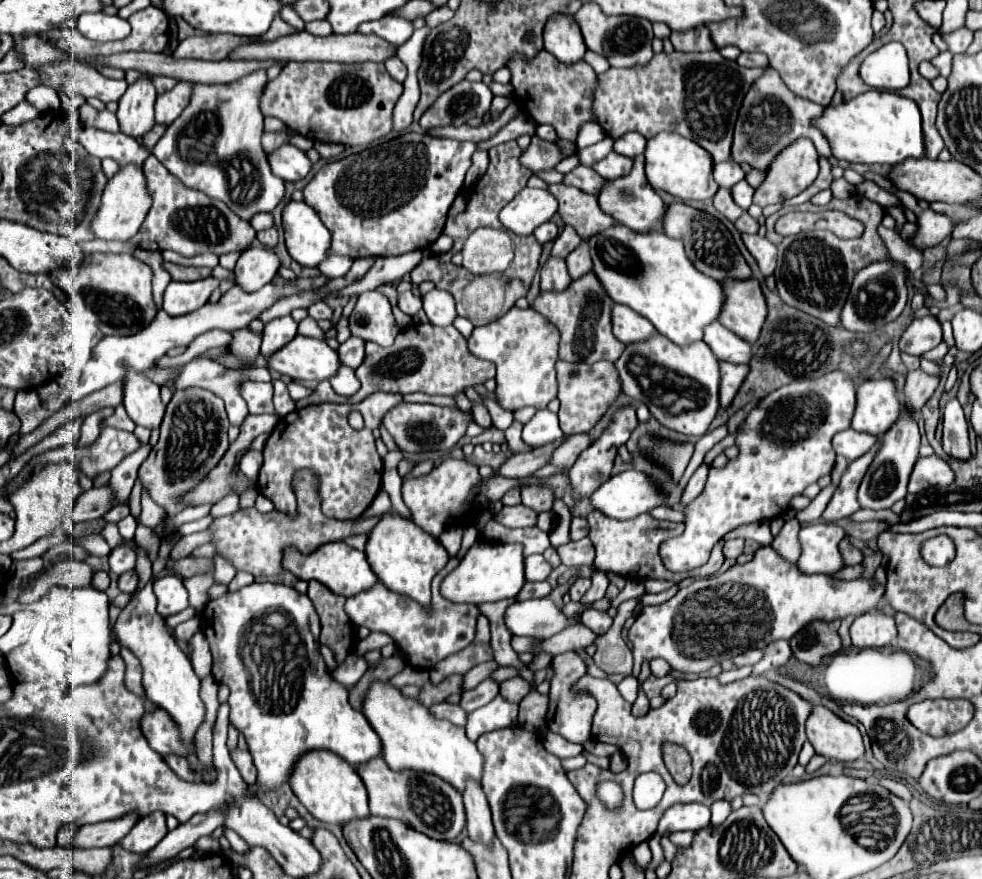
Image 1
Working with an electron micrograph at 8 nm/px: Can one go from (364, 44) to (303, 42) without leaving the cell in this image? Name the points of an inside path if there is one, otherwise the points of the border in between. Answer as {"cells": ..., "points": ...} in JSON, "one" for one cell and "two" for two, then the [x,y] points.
{"cells":"one","points":[[334,45]]}

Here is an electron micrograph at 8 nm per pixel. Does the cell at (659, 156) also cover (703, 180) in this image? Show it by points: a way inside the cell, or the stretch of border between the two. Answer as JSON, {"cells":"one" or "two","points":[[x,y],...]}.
{"cells":"one","points":[[681,168]]}

